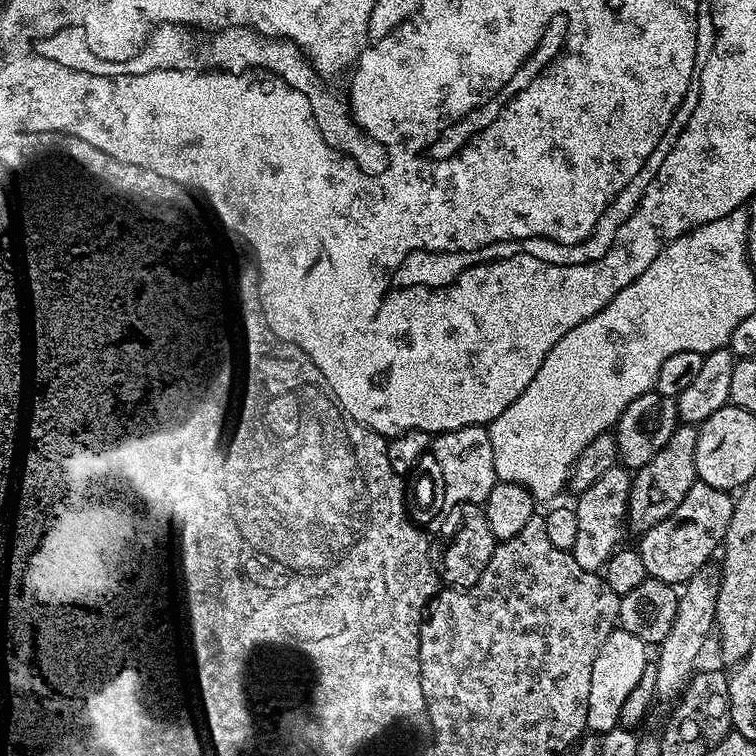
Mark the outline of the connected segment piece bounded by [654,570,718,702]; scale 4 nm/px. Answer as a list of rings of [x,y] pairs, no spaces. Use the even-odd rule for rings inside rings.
[[[701,570],[691,576],[687,584],[683,585],[677,602],[677,614],[674,615],[673,625],[666,638],[658,645],[660,657],[655,657],[656,694],[662,701],[675,701],[689,677],[694,671],[694,662],[708,640],[708,631],[713,631],[716,622],[716,589],[718,580],[715,575],[707,576],[707,571]]]

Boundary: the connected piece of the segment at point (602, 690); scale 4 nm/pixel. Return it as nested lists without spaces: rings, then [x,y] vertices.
[[[619,626],[613,627],[612,633],[600,641],[600,649],[594,658],[594,666],[590,670],[590,692],[586,710],[589,733],[609,732],[618,727],[622,706],[626,704],[630,690],[634,690],[634,686],[638,684],[638,678],[642,678],[642,670],[650,666],[648,652],[650,652],[649,645]]]

